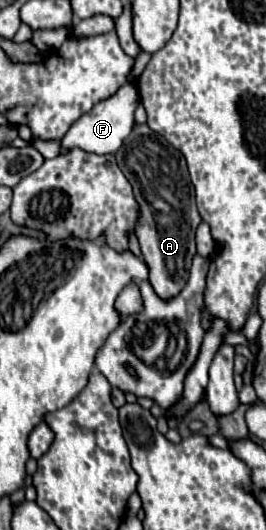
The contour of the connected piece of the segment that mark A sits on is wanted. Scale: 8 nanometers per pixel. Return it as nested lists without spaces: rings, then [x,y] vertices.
[[[137,125],[115,157],[139,201],[141,219],[135,235],[143,251],[143,261],[149,267],[149,283],[161,299],[169,301],[181,293],[189,279],[189,265],[195,257],[195,229],[201,223],[185,157],[147,125]]]

